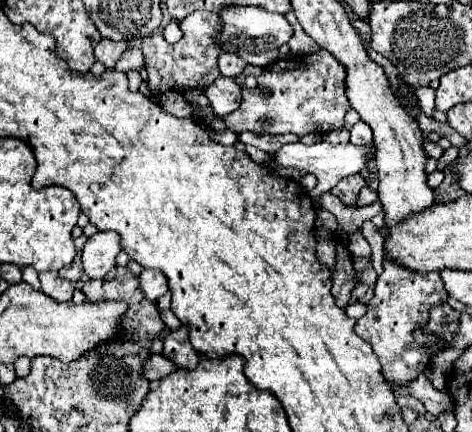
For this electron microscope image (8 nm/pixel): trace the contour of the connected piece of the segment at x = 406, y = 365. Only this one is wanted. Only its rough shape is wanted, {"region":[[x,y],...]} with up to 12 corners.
{"region":[[384,260],[354,330],[386,382],[408,386],[434,350],[430,310],[446,304],[438,272]]}

